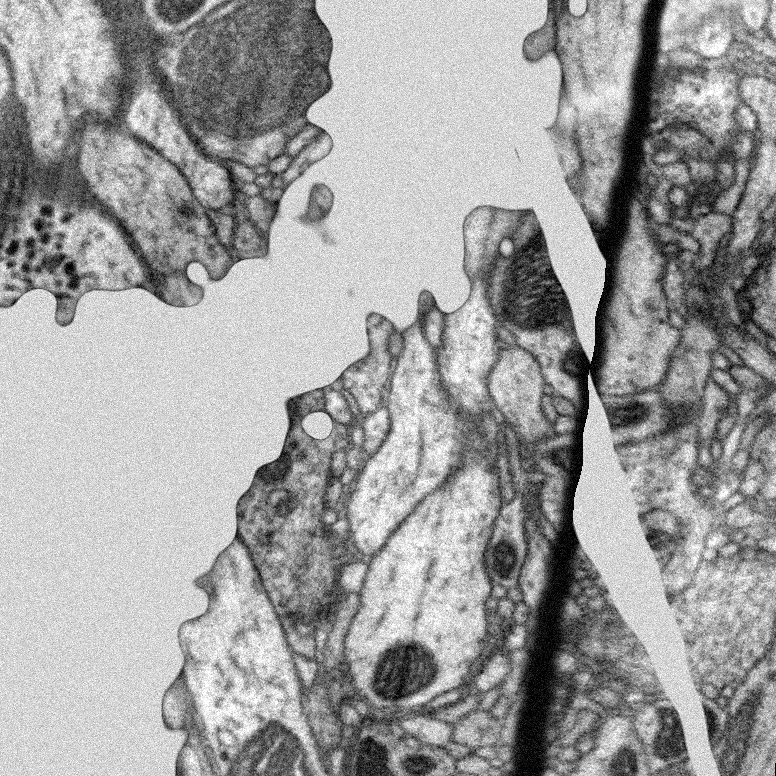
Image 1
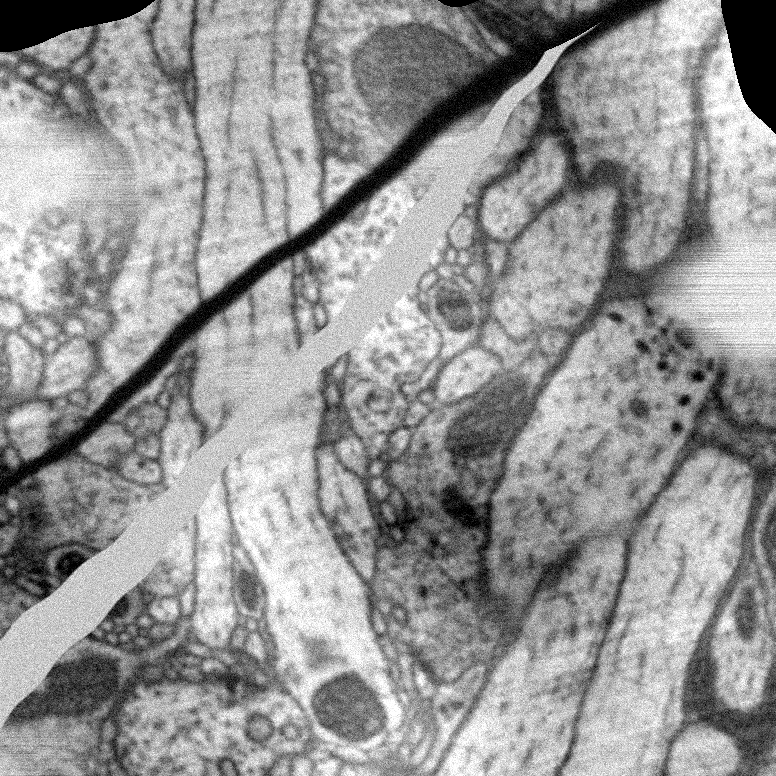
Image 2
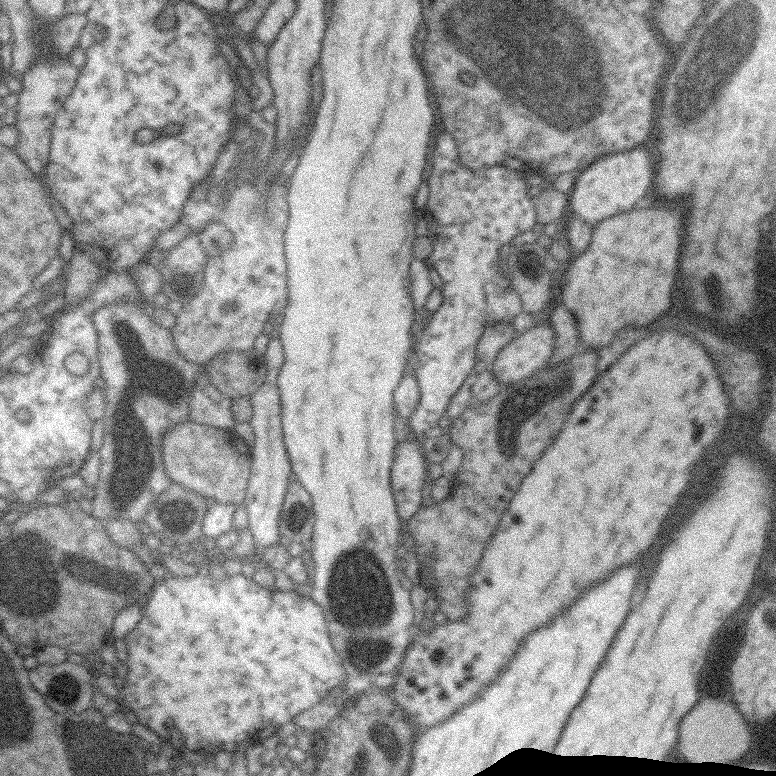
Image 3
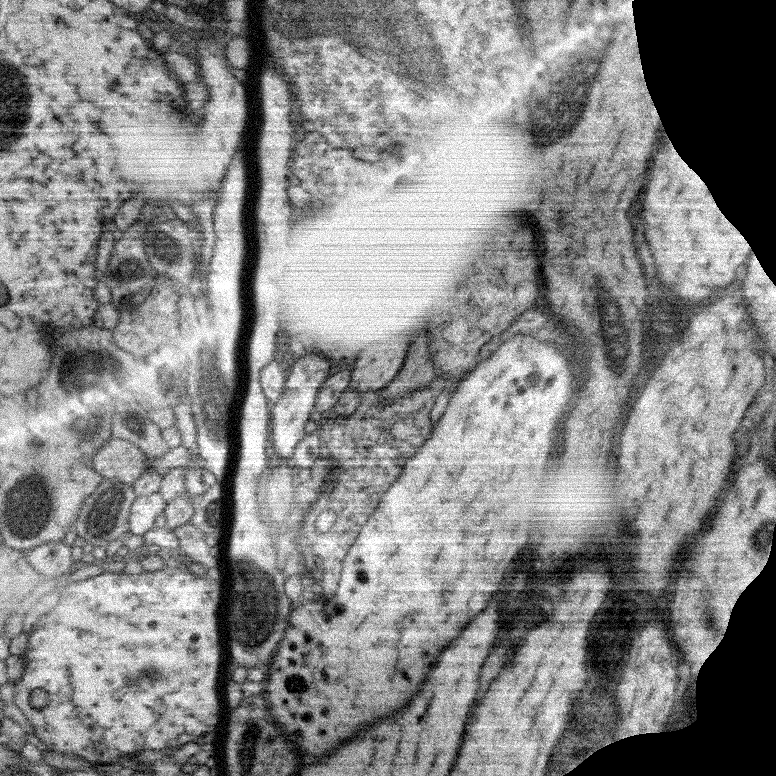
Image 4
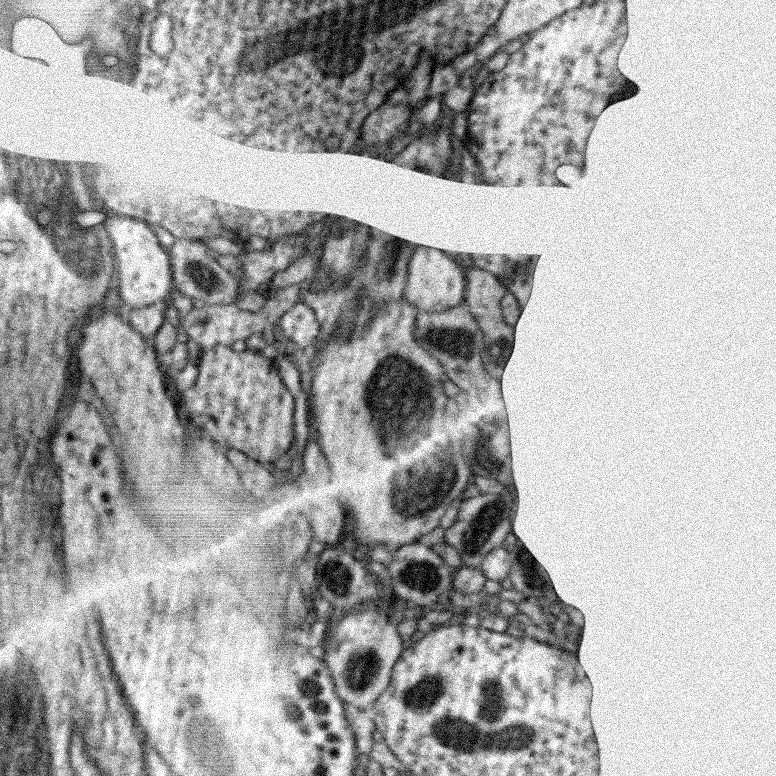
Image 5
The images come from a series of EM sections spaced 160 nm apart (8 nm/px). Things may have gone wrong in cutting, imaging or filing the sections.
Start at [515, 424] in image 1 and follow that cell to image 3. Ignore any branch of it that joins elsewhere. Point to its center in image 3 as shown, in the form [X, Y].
[271, 471]

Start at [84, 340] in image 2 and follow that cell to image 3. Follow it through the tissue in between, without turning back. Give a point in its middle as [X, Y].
[184, 268]

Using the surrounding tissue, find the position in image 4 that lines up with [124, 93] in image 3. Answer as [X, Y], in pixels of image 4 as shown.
[28, 91]

